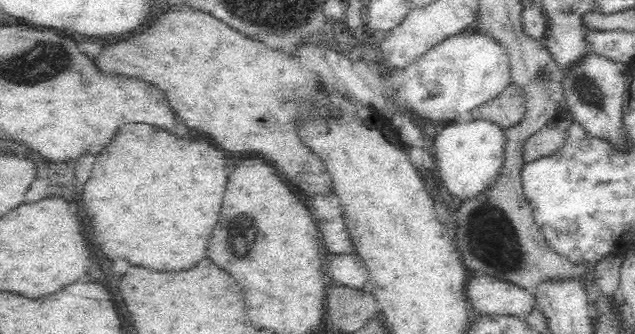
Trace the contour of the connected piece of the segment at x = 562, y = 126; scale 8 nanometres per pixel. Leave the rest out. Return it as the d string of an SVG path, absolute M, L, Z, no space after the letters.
M568 110L559 111L551 123L526 140L524 160L532 161L557 152L568 139L569 128L574 123L575 120Z

